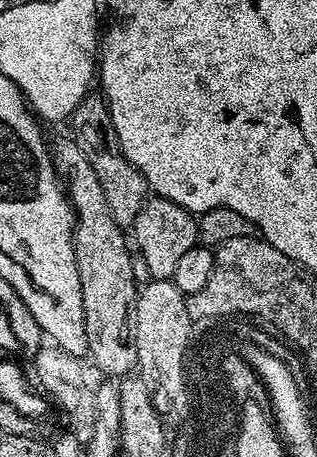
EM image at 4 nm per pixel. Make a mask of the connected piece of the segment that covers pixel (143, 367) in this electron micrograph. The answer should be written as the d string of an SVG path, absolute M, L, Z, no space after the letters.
M151 280L143 284L137 299L137 357L140 380L148 387L156 411L174 409L174 405L186 403L180 363L182 351L186 344L188 326L192 324L186 305L186 297L174 283Z

